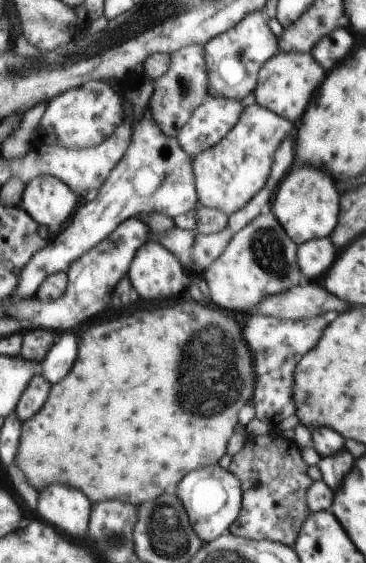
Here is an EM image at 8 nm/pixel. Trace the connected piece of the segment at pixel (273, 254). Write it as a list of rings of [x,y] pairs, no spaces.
[[[271,209],[263,211],[243,230],[234,234],[219,258],[202,272],[201,275],[209,286],[211,300],[221,308],[231,310],[232,314],[239,314],[243,321],[245,312],[255,309],[265,297],[307,282],[297,264],[297,249],[298,244],[284,232]]]

